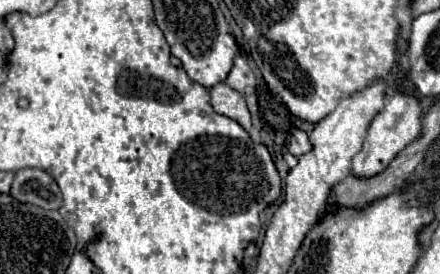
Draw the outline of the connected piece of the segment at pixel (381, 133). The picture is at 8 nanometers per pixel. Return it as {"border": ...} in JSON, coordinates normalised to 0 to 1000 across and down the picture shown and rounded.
{"border":[[[900,343],[891,358],[877,358],[873,401],[845,438],[836,489],[832,489],[832,518],[800,584],[800,635],[814,650],[845,650],[845,642],[864,635],[914,540],[923,540],[955,496],[955,474],[959,474],[955,416],[959,409],[955,409],[950,365],[941,350]]]}

